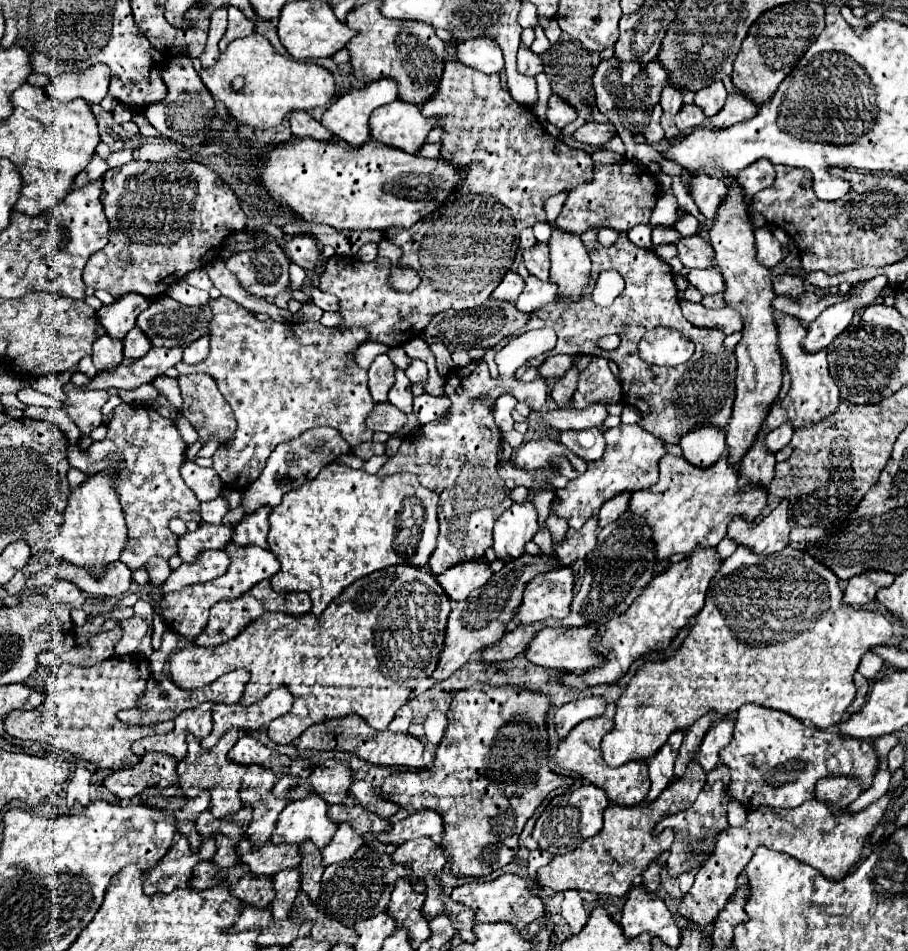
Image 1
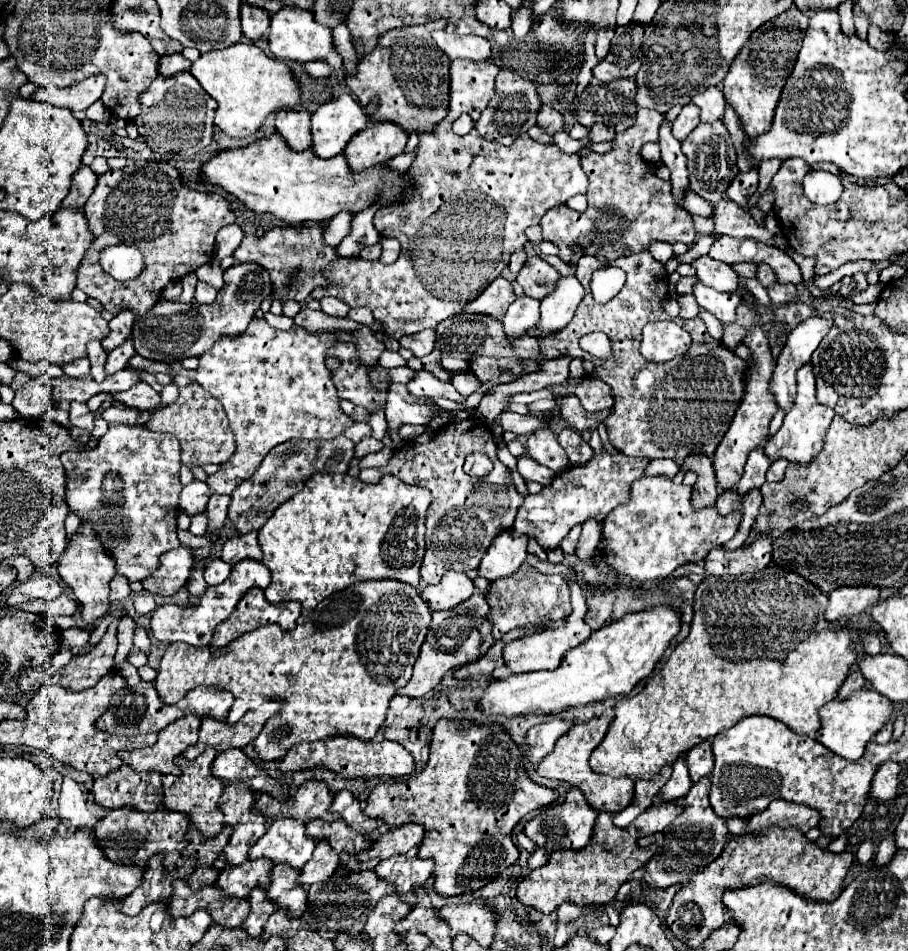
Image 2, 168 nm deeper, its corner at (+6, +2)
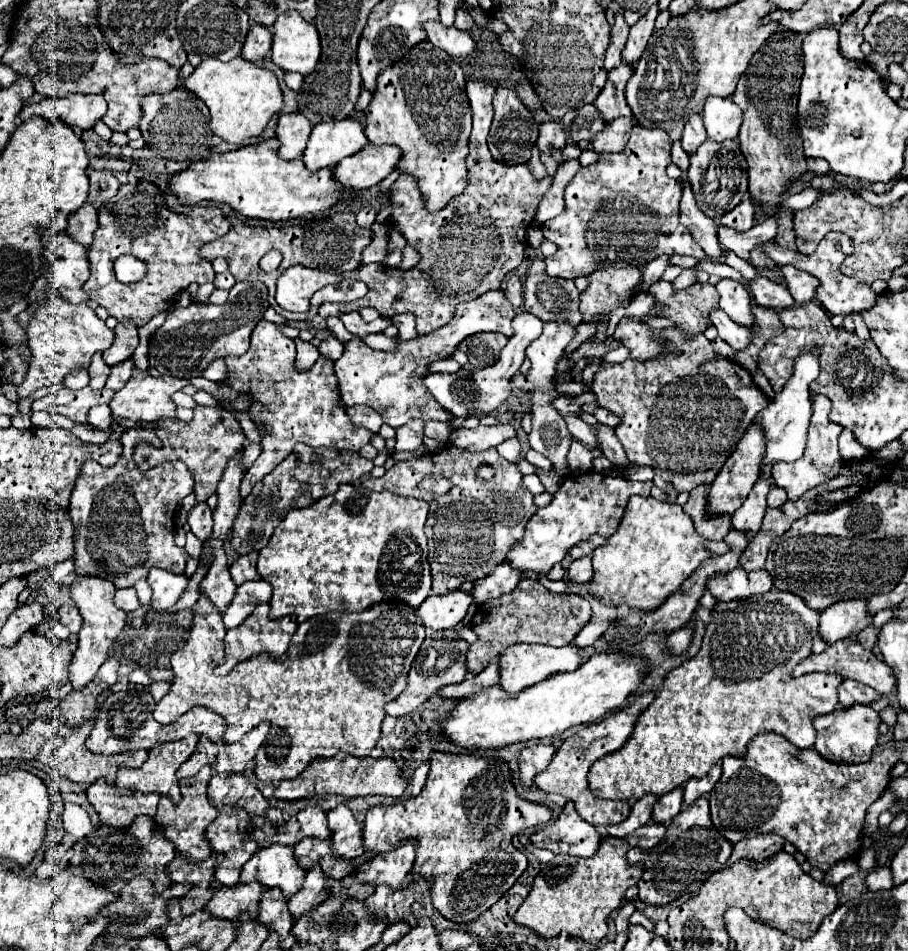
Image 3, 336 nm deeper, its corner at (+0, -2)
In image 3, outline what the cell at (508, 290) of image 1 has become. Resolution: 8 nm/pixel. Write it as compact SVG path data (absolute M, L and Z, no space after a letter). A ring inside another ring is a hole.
M497 290L459 304L459 308L455 308L453 320L443 328L437 328L435 332L417 336L413 340L397 338L397 348L391 352L373 350L361 338L353 338L345 344L343 356L335 362L335 376L339 380L341 400L345 406L355 406L355 404L371 406L381 414L381 418L391 428L401 428L403 424L415 418L423 422L427 420L453 422L455 416L443 410L435 402L431 392L427 392L427 388L423 386L423 376L429 374L427 366L435 360L445 360L453 356L453 352L467 336L473 336L479 332L501 332L507 338L511 338L515 334L511 328L513 318L515 318L513 306L503 296L503 290Z

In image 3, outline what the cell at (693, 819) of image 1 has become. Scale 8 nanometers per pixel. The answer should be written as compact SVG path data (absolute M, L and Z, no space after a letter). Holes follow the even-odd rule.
M707 798L695 800L695 804L685 806L673 822L667 826L665 840L651 850L631 848L627 854L629 864L641 864L643 876L637 882L639 900L651 906L665 906L683 894L693 894L701 888L701 884L715 874L717 870L725 868L725 862L731 856L731 844L713 828L709 816L709 802Z

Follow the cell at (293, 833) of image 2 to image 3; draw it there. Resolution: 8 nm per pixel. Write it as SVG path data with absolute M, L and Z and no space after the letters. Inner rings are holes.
M273 844L251 856L251 860L241 868L241 884L259 882L263 888L279 888L285 898L293 896L305 880L305 870L297 864L293 856L293 846Z

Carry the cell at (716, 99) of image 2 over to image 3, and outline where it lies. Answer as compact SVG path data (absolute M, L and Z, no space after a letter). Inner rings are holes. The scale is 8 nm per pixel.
M711 96L705 102L703 122L707 136L715 142L735 140L739 136L739 126L743 122L743 114L731 98L717 98Z

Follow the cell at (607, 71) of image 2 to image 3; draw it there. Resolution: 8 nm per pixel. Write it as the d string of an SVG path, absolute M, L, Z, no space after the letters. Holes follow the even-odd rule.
M625 62L619 68L609 72L605 88L593 102L603 124L609 124L611 120L615 120L619 116L633 116L631 108L627 106L627 100L625 100L625 84L631 78L631 74L633 74L633 68Z

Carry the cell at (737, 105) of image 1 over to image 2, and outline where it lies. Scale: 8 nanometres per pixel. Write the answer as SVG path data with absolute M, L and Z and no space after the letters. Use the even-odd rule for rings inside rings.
M723 120L705 124L701 122L685 140L683 140L683 152L687 156L687 168L689 168L689 188L697 192L701 198L715 204L725 190L729 188L731 180L737 176L739 168L735 166L735 146L731 142L731 134Z

